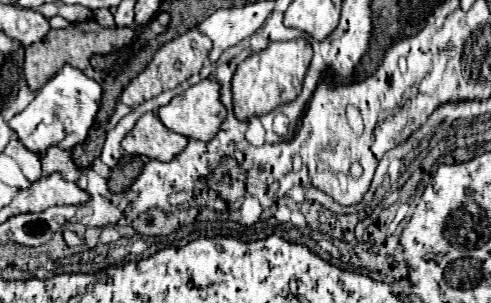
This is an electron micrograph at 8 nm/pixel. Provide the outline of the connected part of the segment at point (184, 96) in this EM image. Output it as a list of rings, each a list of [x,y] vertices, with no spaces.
[[[206,78],[206,80],[190,86],[186,92],[172,98],[170,104],[162,106],[158,116],[160,116],[162,124],[168,126],[174,132],[180,132],[180,134],[184,134],[188,138],[196,138],[196,140],[204,140],[204,142],[212,140],[214,134],[218,132],[220,124],[226,118],[226,108],[224,108],[224,104],[220,100],[220,84],[218,84],[218,80]]]

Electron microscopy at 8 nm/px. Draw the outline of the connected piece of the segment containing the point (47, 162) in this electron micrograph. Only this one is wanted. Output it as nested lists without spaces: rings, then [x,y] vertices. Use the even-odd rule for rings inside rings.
[[[48,148],[46,154],[42,154],[42,168],[44,168],[44,174],[60,172],[70,182],[76,182],[82,176],[82,168],[76,166],[72,152],[62,148]]]

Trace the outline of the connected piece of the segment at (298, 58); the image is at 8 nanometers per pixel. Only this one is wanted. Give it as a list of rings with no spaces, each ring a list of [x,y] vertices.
[[[288,40],[288,42],[272,42],[266,50],[252,54],[246,58],[232,78],[234,92],[234,114],[238,120],[250,120],[254,116],[262,116],[272,112],[280,104],[288,104],[296,100],[300,94],[308,64],[312,60],[312,46],[308,40]]]

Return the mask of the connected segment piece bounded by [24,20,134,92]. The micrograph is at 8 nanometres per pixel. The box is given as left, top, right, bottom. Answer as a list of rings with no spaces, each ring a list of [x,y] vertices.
[[[94,20],[88,22],[76,22],[70,24],[64,30],[50,30],[46,34],[44,40],[34,42],[26,48],[26,60],[24,60],[24,76],[28,80],[30,90],[38,90],[42,88],[64,64],[70,64],[82,72],[86,72],[90,68],[90,56],[94,54],[110,54],[112,50],[122,48],[124,44],[132,42],[132,28],[102,28],[100,24],[96,24]]]

